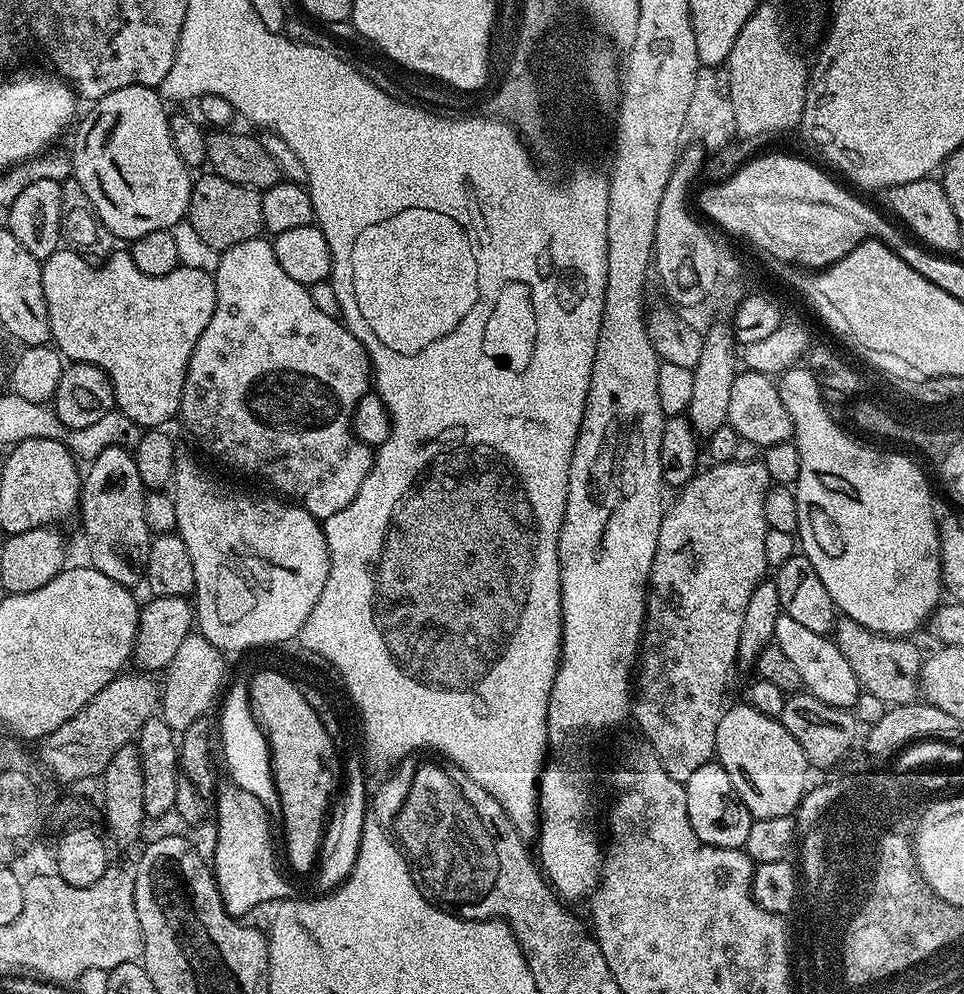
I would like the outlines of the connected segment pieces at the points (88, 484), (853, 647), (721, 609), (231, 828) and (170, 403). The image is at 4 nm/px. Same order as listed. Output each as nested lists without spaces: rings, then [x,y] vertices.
[[[114,444],[110,447],[102,450],[98,453],[96,457],[90,460],[87,465],[86,471],[82,476],[82,483],[80,486],[80,506],[78,509],[79,515],[84,515],[84,536],[88,539],[88,556],[90,559],[91,567],[97,568],[102,574],[106,574],[106,578],[114,578],[114,582],[119,584],[126,584],[129,586],[136,586],[136,583],[143,581],[145,579],[146,573],[148,571],[148,555],[152,549],[152,542],[154,539],[154,534],[146,526],[146,506],[144,505],[144,497],[146,495],[146,489],[142,478],[138,478],[138,466],[136,465],[136,457],[127,447]]]
[[[847,618],[837,619],[834,639],[846,662],[850,662],[850,670],[854,670],[864,692],[874,694],[874,698],[878,698],[885,706],[911,704],[917,699],[922,655],[911,644],[911,639],[881,636]]]
[[[759,459],[752,462],[738,462],[730,460],[727,464],[712,464],[708,469],[697,471],[692,481],[679,489],[676,501],[667,505],[662,526],[658,530],[658,546],[654,550],[654,562],[652,573],[648,579],[648,610],[644,614],[644,631],[639,639],[640,650],[638,653],[638,671],[634,676],[634,699],[632,701],[631,715],[636,716],[636,724],[640,732],[645,736],[647,747],[662,762],[666,774],[678,781],[685,781],[698,770],[698,766],[709,763],[716,754],[716,735],[718,734],[718,722],[722,715],[724,704],[724,687],[728,684],[728,675],[732,672],[732,666],[737,665],[736,651],[738,650],[738,634],[742,630],[742,614],[746,614],[746,602],[750,602],[750,594],[765,579],[769,571],[766,562],[766,534],[768,523],[766,522],[766,494],[773,483],[766,465]]]
[[[231,782],[221,783],[219,785],[218,791],[214,796],[214,820],[216,816],[216,864],[214,860],[214,875],[216,878],[216,889],[220,892],[220,897],[224,903],[224,909],[229,912],[234,917],[244,918],[247,912],[252,912],[255,908],[260,908],[263,904],[271,905],[273,902],[283,901],[285,898],[291,897],[293,895],[292,888],[290,885],[284,881],[284,876],[282,873],[276,869],[276,856],[272,853],[272,824],[273,821],[270,819],[268,812],[262,806],[262,802],[258,802],[258,798],[254,798],[254,794],[249,794],[247,790],[242,790],[242,786]]]
[[[61,246],[56,249],[54,254],[50,254],[42,261],[40,265],[42,270],[42,294],[46,294],[46,310],[50,314],[51,343],[55,345],[65,361],[98,366],[112,380],[114,394],[116,395],[116,408],[126,418],[139,425],[141,429],[156,430],[164,426],[167,420],[177,419],[180,403],[182,402],[182,394],[184,393],[184,383],[186,382],[190,356],[194,354],[194,346],[198,342],[198,338],[202,338],[202,330],[206,330],[206,326],[210,323],[210,318],[214,318],[216,281],[211,272],[194,270],[183,266],[170,270],[170,274],[162,274],[161,276],[142,274],[142,270],[138,270],[138,266],[134,266],[134,258],[131,251],[120,251],[113,251],[112,255],[103,262],[93,262],[89,257],[80,255],[79,252],[67,246]]]

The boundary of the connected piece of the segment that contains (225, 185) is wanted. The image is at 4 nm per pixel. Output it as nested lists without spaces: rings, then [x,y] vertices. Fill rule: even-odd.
[[[215,174],[196,176],[192,182],[192,193],[188,203],[187,220],[194,226],[194,230],[201,236],[202,242],[210,246],[215,252],[225,252],[230,246],[238,246],[238,242],[255,240],[265,231],[262,218],[262,195],[250,186],[238,186],[238,182],[226,182],[226,178]]]

